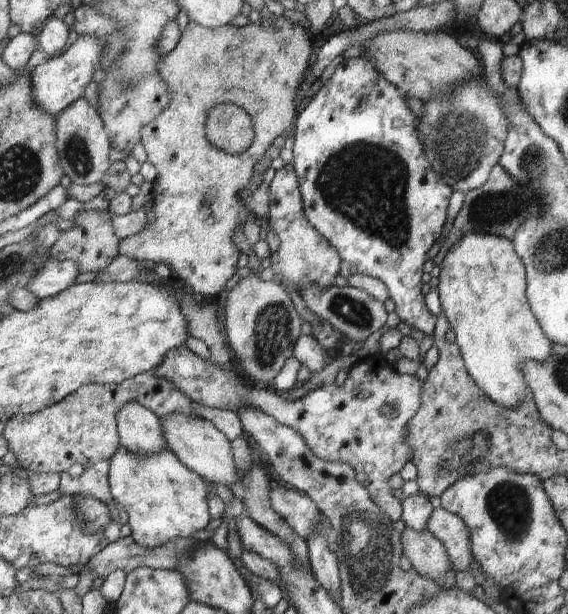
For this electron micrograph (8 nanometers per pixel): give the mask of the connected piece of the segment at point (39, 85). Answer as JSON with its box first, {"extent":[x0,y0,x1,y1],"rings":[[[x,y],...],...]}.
{"extent":[31,36,102,116],"rings":[[[78,36],[65,52],[38,64],[31,71],[33,102],[50,115],[56,116],[78,98],[84,98],[84,89],[92,81],[93,72],[100,65],[102,42],[95,36]]]}

